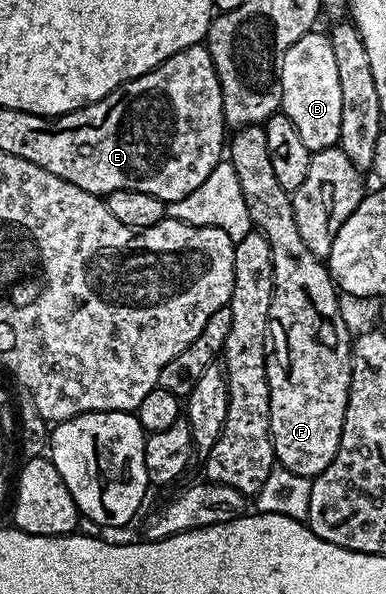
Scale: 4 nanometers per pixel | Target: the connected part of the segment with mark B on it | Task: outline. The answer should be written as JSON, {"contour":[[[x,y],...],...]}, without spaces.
{"contour":[[[313,31],[302,35],[282,59],[281,110],[294,123],[302,143],[309,151],[333,148],[342,131],[342,91],[338,80],[338,66],[334,59],[332,38],[327,32]]]}

